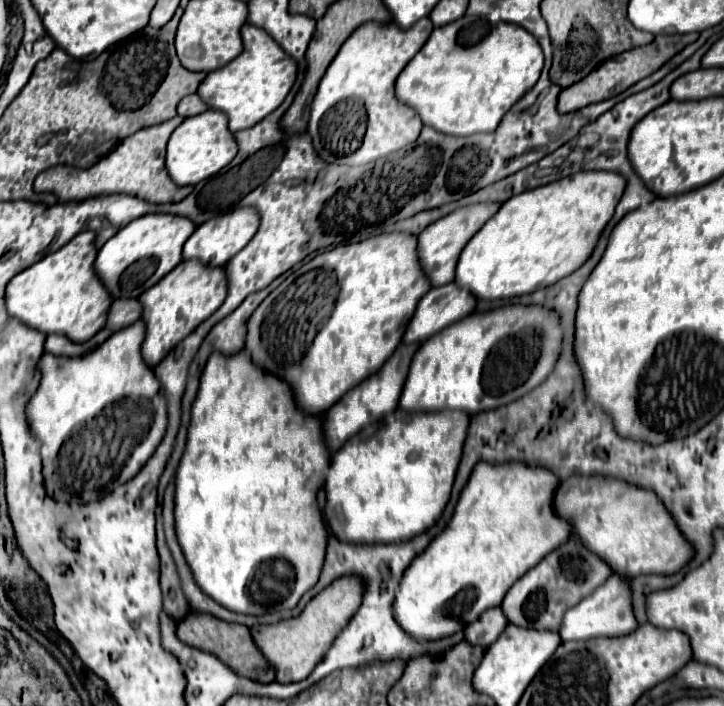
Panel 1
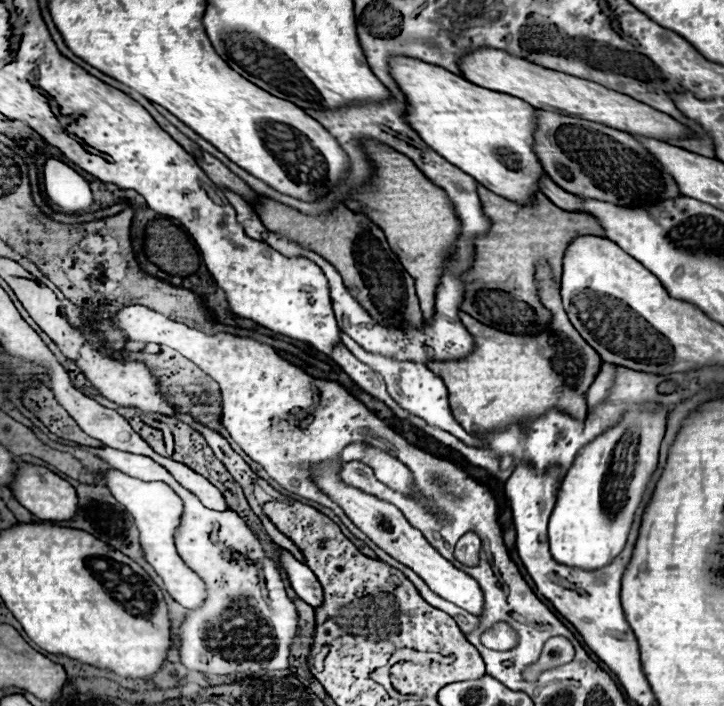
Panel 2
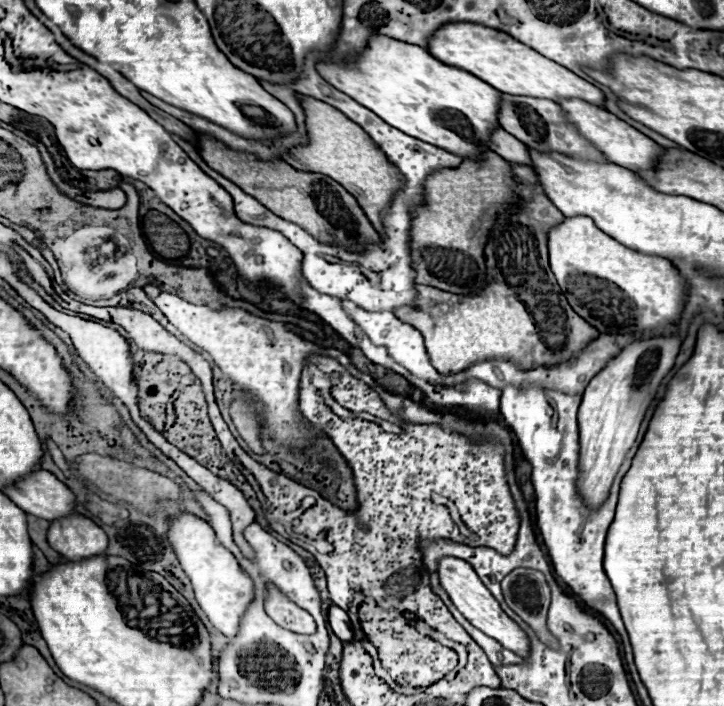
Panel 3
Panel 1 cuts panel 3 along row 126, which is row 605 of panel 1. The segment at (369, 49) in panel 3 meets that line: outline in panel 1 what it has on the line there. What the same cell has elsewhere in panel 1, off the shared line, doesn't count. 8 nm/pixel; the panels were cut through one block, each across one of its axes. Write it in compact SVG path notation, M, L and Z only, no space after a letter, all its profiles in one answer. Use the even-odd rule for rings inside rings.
M478 462L466 488L462 490L450 524L420 556L414 558L412 566L400 580L394 602L394 616L400 626L416 640L436 640L464 630L484 610L500 606L508 588L548 552L564 544L572 534L568 520L560 520L560 516L552 512L552 496L556 494L556 488L556 474L540 464Z

